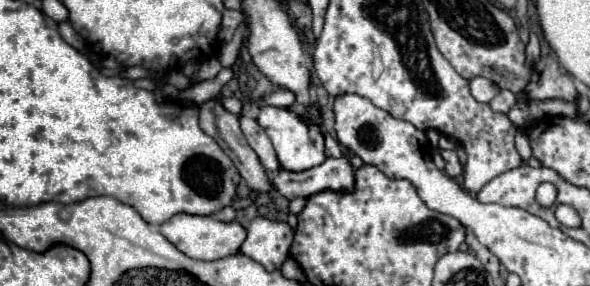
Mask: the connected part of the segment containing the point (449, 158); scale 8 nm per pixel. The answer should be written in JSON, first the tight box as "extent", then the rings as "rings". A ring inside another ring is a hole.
{"extent":[442,151,462,179],"rings":[[[442,151],[442,157],[444,157],[444,161],[446,161],[446,173],[454,179],[454,177],[460,177],[462,175],[462,165],[460,165],[460,161],[458,161],[458,157],[456,157],[456,151]]]}

